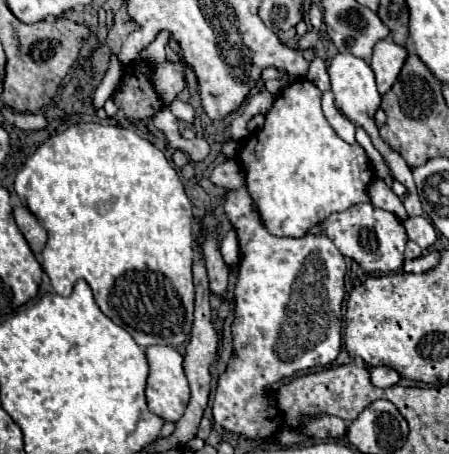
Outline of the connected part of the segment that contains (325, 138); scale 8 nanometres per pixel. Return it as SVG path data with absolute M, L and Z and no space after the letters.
M295 80L285 86L279 92L273 108L269 110L265 126L247 138L239 152L239 162L245 172L247 188L257 204L267 232L273 236L303 238L329 214L347 210L349 206L359 202L369 202L367 188L373 182L375 174L365 154L365 148L361 144L347 144L337 136L337 132L323 116L319 98L321 90L309 80Z

